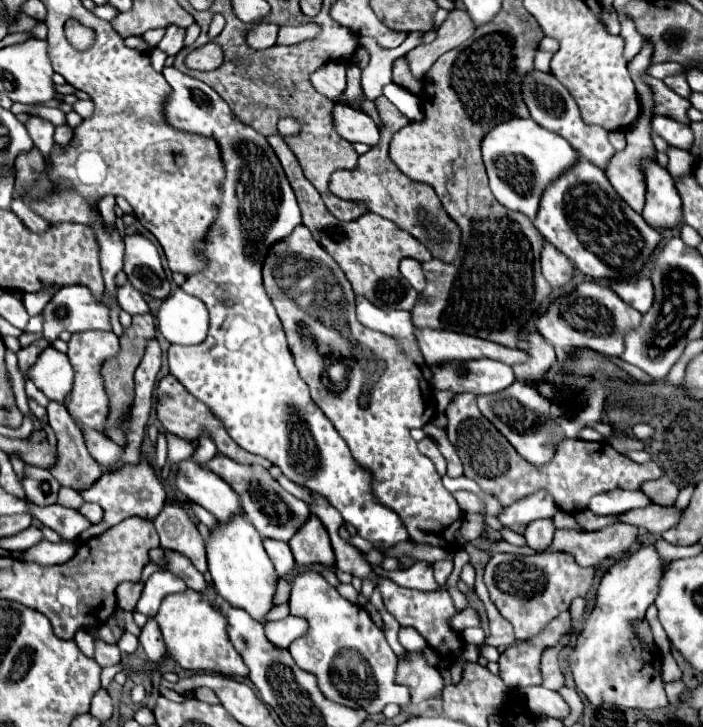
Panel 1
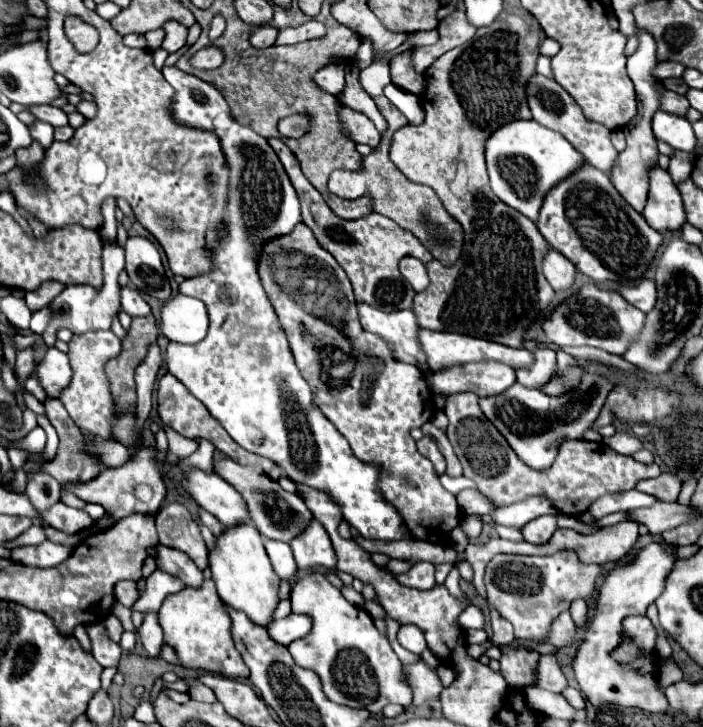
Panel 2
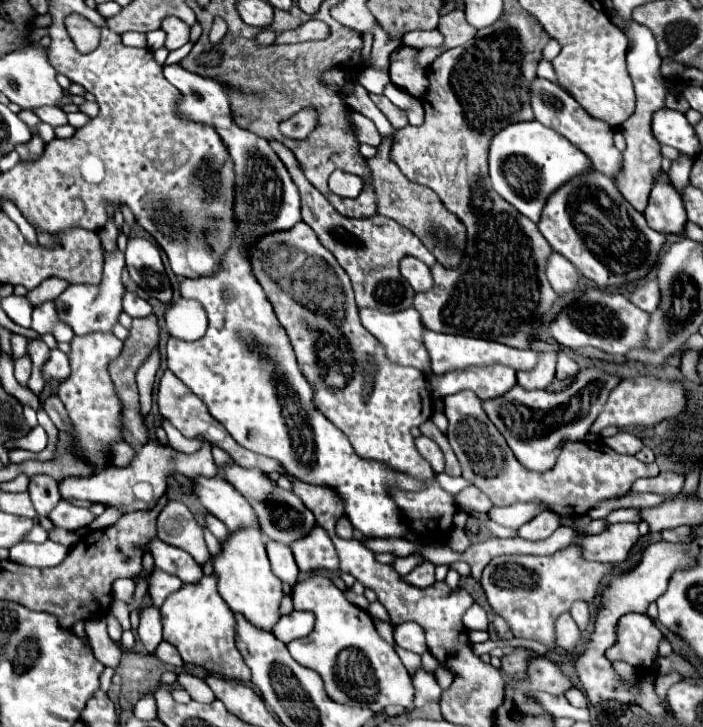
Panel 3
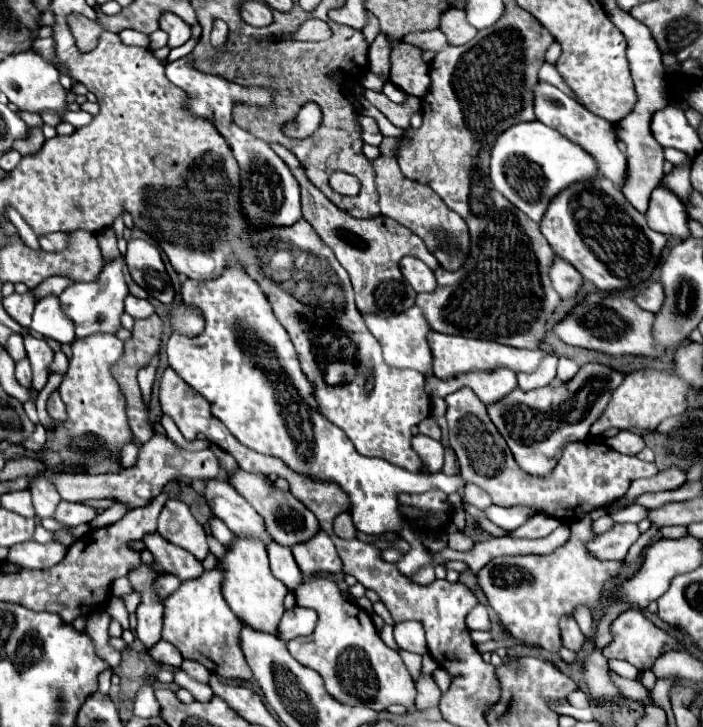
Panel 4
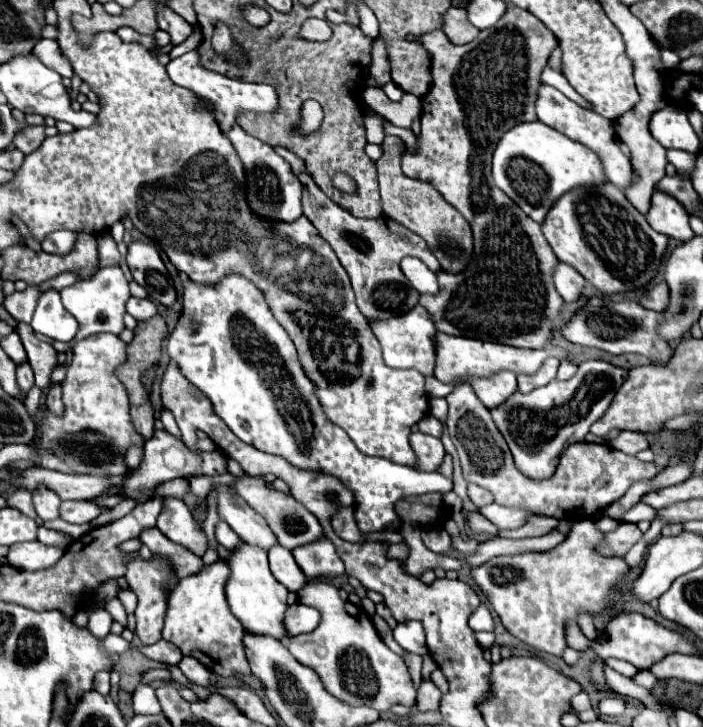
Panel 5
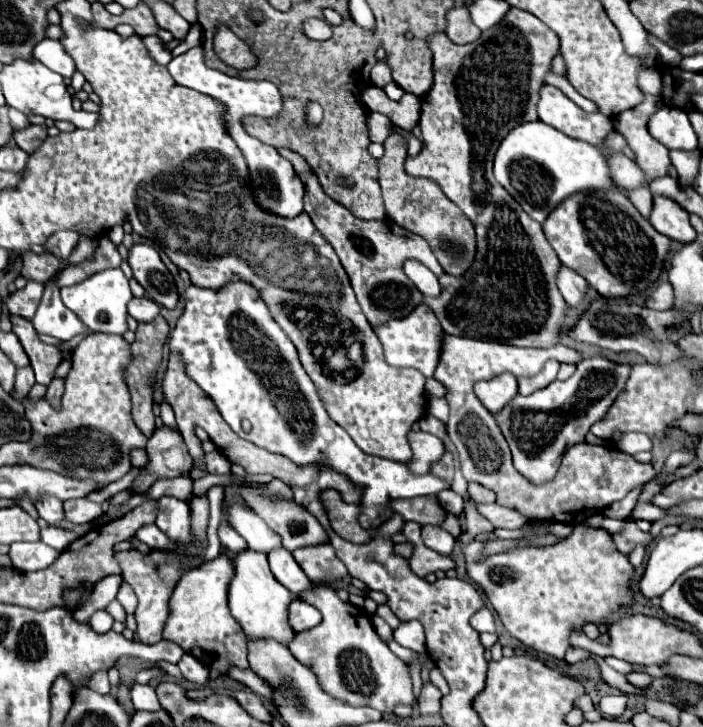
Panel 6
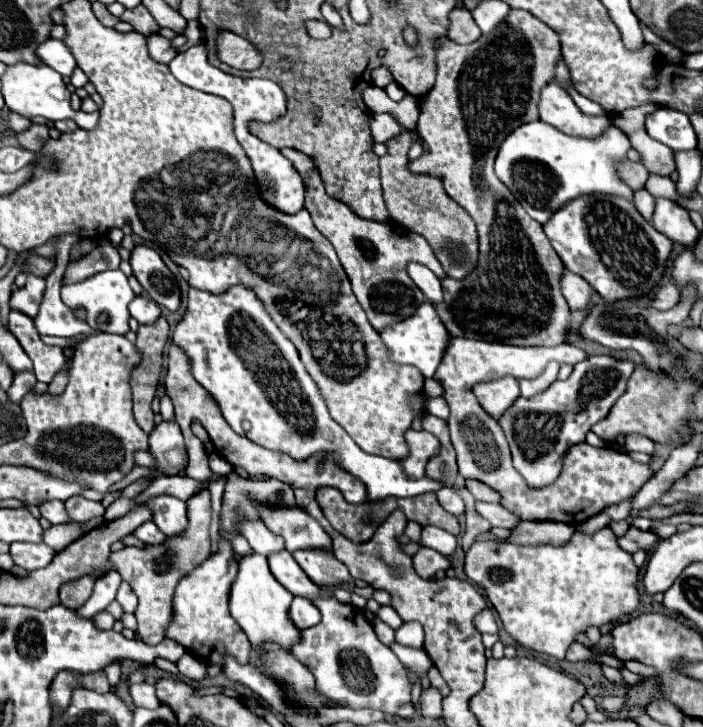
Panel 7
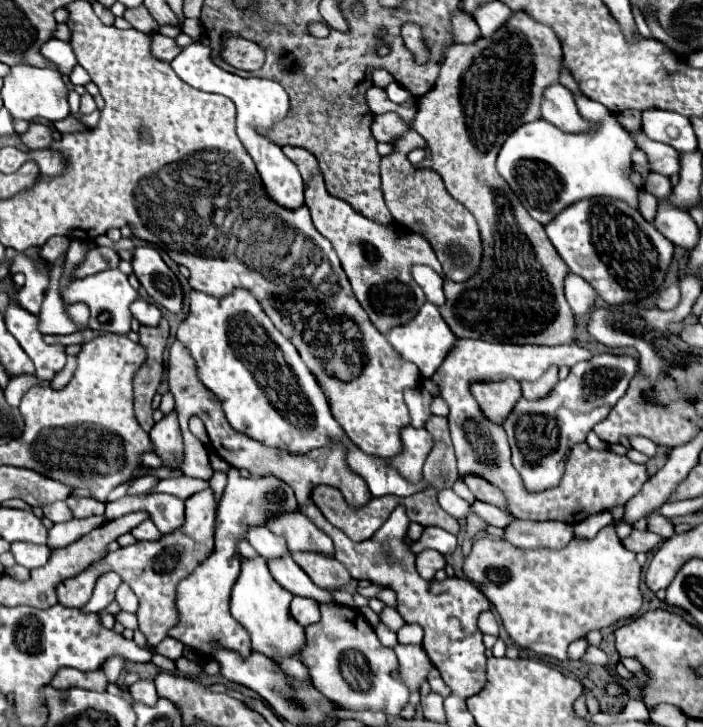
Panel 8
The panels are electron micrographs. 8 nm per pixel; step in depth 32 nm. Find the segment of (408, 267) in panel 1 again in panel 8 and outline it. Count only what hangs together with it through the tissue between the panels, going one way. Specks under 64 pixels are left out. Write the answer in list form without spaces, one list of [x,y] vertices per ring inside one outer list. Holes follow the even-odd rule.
[[[416,266],[412,268],[414,280],[422,286],[426,300],[436,306],[446,302],[444,294],[444,278],[430,266]]]

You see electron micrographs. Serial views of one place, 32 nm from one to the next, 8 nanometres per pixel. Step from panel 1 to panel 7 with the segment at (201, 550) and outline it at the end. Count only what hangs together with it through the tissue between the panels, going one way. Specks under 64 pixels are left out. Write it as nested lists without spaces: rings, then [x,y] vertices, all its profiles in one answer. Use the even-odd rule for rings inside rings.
[[[154,496],[146,503],[148,508],[152,508],[152,520],[154,524],[166,534],[166,536],[176,536],[184,532],[186,528],[186,504],[174,496]]]

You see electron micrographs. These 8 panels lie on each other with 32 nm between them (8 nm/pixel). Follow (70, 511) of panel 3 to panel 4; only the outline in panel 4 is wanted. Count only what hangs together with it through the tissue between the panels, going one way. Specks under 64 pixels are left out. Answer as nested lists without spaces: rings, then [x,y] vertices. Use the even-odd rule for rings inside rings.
[[[60,502],[60,506],[56,508],[56,520],[68,524],[68,526],[78,526],[78,524],[86,524],[92,522],[98,516],[96,508],[86,506],[82,502]]]

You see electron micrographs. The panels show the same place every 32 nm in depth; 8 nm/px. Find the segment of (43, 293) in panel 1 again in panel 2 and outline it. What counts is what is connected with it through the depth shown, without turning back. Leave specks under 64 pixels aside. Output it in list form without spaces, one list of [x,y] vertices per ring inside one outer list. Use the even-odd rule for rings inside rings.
[[[48,280],[48,282],[44,282],[38,290],[26,292],[24,298],[26,298],[28,308],[34,312],[34,310],[38,310],[38,308],[50,304],[50,302],[58,296],[58,292],[64,290],[64,288],[66,288],[66,284],[62,284],[62,282],[58,282],[58,280]]]

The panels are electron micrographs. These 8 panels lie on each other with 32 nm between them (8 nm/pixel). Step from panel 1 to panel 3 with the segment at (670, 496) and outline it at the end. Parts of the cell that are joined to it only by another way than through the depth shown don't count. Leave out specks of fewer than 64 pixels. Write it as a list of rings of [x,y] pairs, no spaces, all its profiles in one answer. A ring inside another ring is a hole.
[[[660,472],[656,478],[640,478],[630,492],[656,492],[664,496],[676,494],[684,486],[684,476],[678,472]]]

